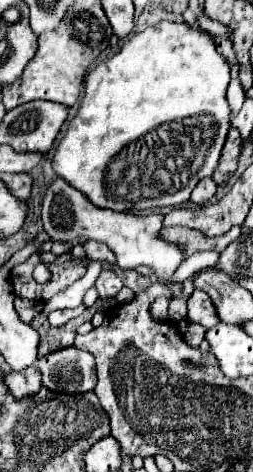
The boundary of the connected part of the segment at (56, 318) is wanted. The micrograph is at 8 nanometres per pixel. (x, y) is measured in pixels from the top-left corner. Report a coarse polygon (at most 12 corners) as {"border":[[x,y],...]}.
{"border":[[84,307],[52,311],[48,315],[50,325],[60,327],[78,317]]}

